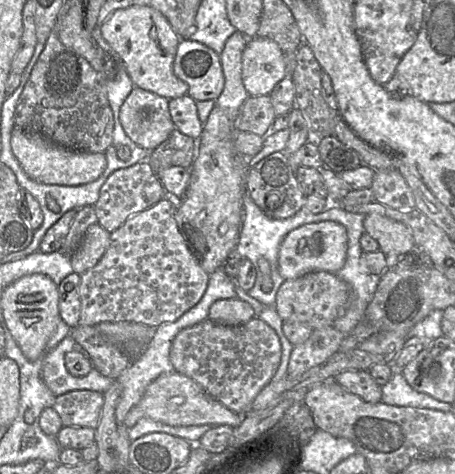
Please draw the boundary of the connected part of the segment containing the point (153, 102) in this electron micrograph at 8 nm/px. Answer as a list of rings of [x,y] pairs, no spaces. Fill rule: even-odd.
[[[138,87],[133,88],[122,104],[120,122],[127,136],[149,151],[164,142],[175,128],[169,100]]]

